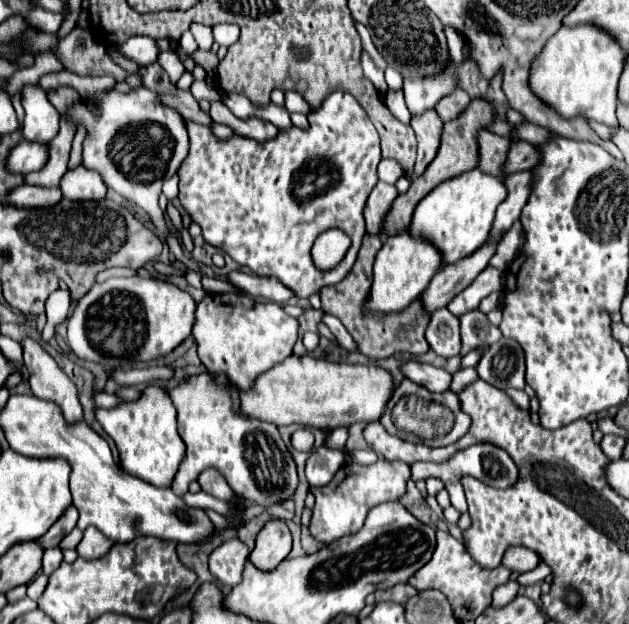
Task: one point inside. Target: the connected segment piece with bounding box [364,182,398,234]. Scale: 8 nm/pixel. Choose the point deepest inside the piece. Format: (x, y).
(383, 195)

